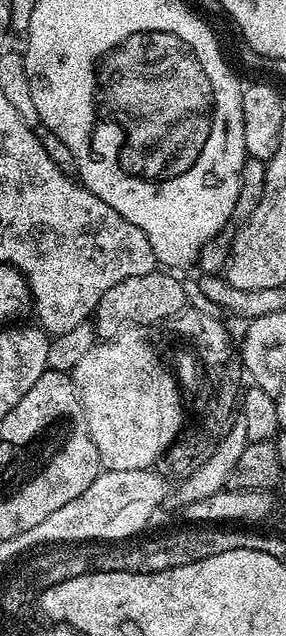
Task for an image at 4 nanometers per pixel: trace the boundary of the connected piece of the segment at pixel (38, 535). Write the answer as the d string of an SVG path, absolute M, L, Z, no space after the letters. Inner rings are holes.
M103 469L77 499L30 528L26 542L32 548L50 542L125 541L139 535L158 506L169 499L172 484L155 469Z

